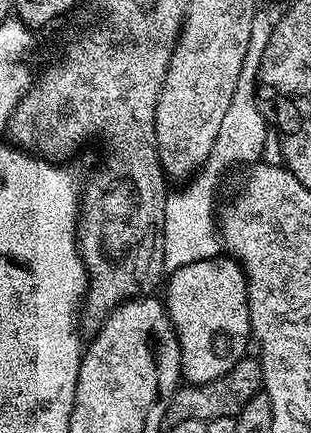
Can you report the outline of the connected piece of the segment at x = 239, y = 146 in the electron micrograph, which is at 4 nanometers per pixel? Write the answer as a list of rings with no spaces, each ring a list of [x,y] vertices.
[[[243,77],[235,89],[235,97],[231,97],[227,114],[223,116],[223,125],[219,125],[219,137],[215,137],[208,161],[188,180],[190,183],[182,191],[170,190],[165,196],[163,253],[166,272],[178,271],[183,269],[183,265],[191,265],[195,261],[218,258],[223,247],[219,234],[219,203],[217,207],[217,186],[221,183],[221,171],[236,163],[252,165],[258,162],[265,155],[263,141],[266,130],[267,121],[257,108],[257,84],[252,78]]]

